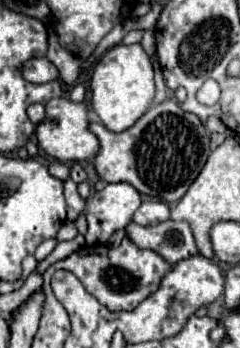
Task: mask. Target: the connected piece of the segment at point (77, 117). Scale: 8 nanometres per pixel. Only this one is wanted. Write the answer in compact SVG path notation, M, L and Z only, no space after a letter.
M64 96L52 98L46 104L46 118L36 126L36 138L38 146L50 154L52 158L60 162L82 162L82 160L94 160L100 144L98 138L88 128L88 104L86 102L72 102Z

